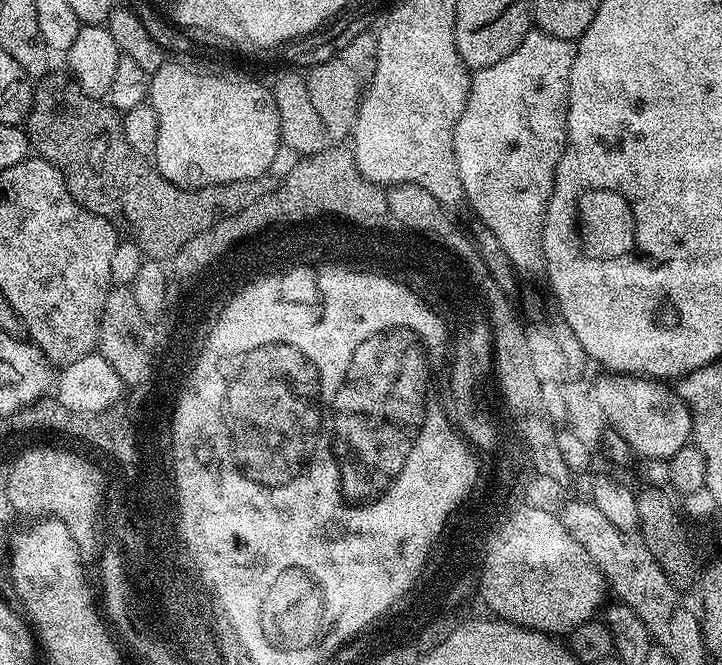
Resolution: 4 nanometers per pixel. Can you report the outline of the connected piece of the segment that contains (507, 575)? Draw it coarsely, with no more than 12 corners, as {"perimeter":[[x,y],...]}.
{"perimeter":[[520,512],[478,593],[493,617],[568,634],[604,576],[564,526]]}

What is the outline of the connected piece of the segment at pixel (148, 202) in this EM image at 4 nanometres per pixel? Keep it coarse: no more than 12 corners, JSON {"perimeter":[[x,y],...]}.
{"perimeter":[[59,70],[26,131],[70,195],[145,255],[242,206],[250,180],[179,188],[121,113]]}

